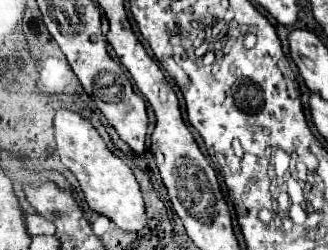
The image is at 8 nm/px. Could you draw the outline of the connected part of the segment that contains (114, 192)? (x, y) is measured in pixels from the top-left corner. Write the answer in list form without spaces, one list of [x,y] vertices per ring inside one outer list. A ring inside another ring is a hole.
[[[59,110],[55,114],[55,140],[61,162],[75,174],[85,202],[93,212],[107,216],[125,232],[139,232],[147,226],[143,196],[131,168],[107,148],[89,120],[81,118],[75,112]]]

